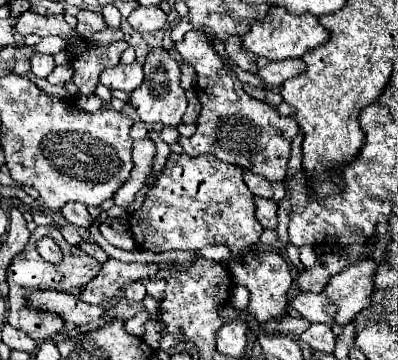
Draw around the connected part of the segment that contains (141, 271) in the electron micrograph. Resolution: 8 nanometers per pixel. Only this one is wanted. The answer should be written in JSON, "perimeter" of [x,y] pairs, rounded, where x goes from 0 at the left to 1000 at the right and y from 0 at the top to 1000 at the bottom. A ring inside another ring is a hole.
{"perimeter":[[[271,719],[251,758],[221,786],[211,792],[211,803],[201,803],[201,831],[231,847],[246,847],[256,836],[266,836],[271,825],[286,825],[312,792],[332,786],[332,781],[362,781],[362,775],[382,775],[392,769],[392,753],[407,736],[387,736],[387,731],[307,731],[291,719]]]}

